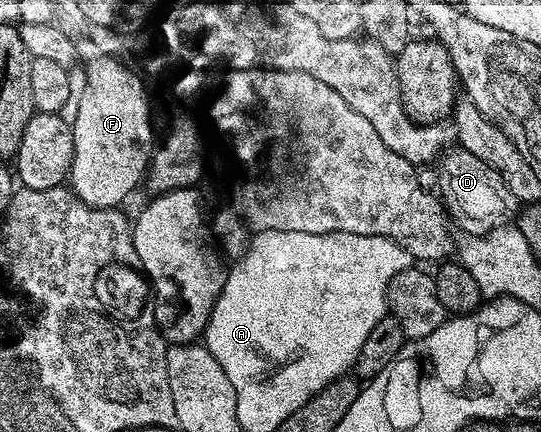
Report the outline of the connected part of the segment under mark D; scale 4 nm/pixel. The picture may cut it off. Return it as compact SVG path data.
M451 149L442 156L439 167L438 194L450 222L466 235L487 235L491 230L504 226L517 215L517 201L501 181L497 169L485 165L481 157L462 149Z

